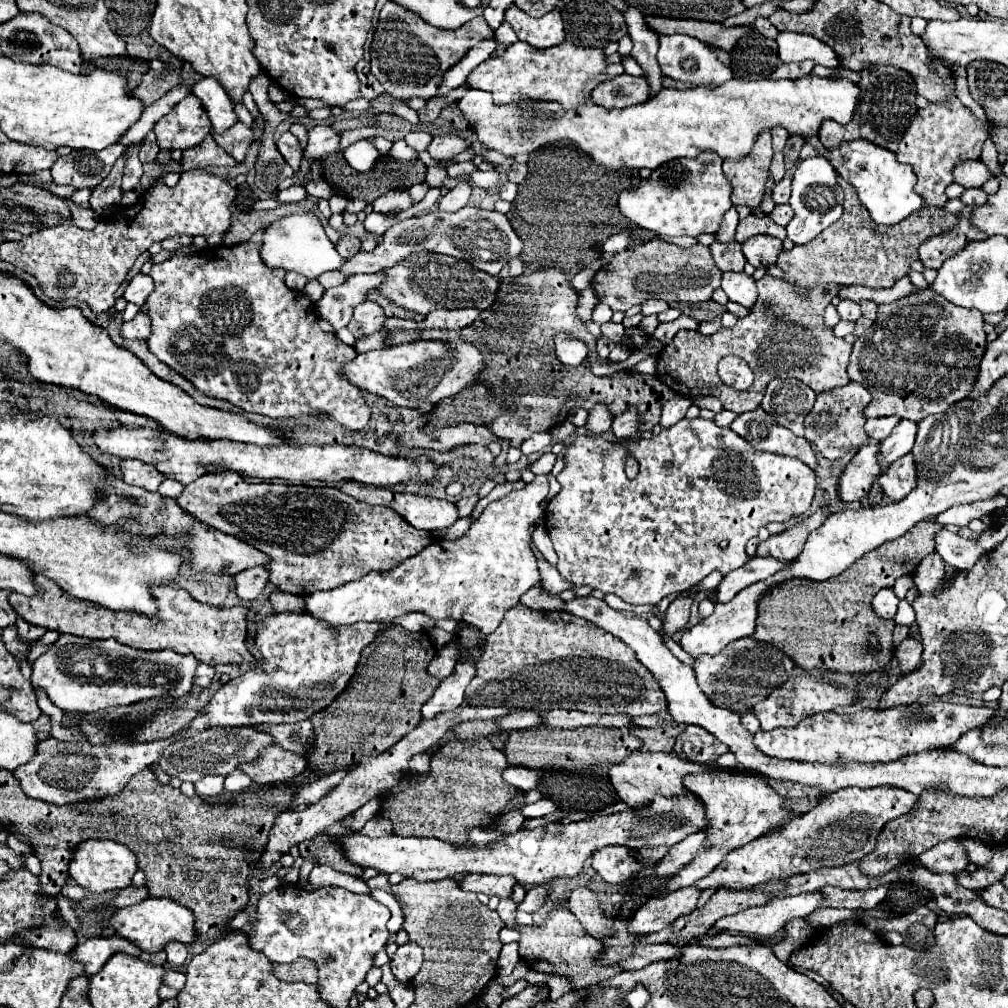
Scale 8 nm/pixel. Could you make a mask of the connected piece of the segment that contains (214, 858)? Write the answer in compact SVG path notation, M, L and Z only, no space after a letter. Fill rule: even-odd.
M143 769L139 775L133 775L123 791L115 797L105 797L107 803L95 803L91 807L91 823L83 823L83 815L79 815L79 807L63 807L63 827L79 827L79 831L87 831L87 835L99 835L99 839L135 839L135 855L139 861L139 869L147 875L147 887L151 897L167 897L187 907L195 915L195 939L205 945L215 943L231 919L243 911L249 903L249 879L257 867L259 857L265 851L267 835L275 815L285 811L291 803L295 787L277 785L263 793L241 793L235 799L219 805L209 805L201 797L185 797L179 789L171 785L159 785L155 773L151 769Z

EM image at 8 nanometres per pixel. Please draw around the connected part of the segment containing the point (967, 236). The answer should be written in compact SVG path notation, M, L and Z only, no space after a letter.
M965 205L963 211L957 215L957 223L953 229L929 237L919 247L919 257L925 267L939 269L949 255L953 255L955 251L961 251L969 241L987 237L979 227L971 223L971 213L973 213L973 207Z

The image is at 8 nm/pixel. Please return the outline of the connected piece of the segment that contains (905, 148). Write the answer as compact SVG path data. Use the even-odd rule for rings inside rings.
M951 101L951 105L931 103L927 109L919 109L911 125L907 127L903 141L897 149L897 159L901 163L909 163L917 175L915 191L923 195L927 205L941 207L945 205L945 187L953 181L951 169L967 159L981 157L981 145L987 133L983 125L973 117L973 113L959 101Z

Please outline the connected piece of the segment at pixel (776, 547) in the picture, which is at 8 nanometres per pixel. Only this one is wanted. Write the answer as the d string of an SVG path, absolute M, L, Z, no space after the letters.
M821 507L819 511L815 511L813 515L805 517L803 521L795 523L793 527L785 529L779 535L771 535L767 541L763 541L757 549L757 555L771 555L775 559L787 559L793 561L797 559L797 555L801 553L807 537L811 531L815 531L819 527L819 523L823 523L823 517L827 517L831 511L827 507Z

